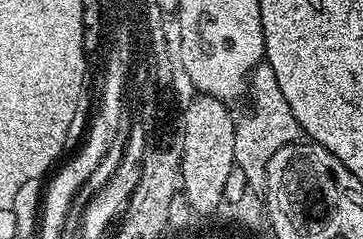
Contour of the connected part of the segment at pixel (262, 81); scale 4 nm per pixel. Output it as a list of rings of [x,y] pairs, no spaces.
[[[262,62],[254,68],[252,74],[247,79],[248,97],[253,97],[253,115],[250,118],[240,119],[239,125],[236,127],[237,139],[235,140],[235,148],[233,156],[236,165],[246,173],[250,187],[254,191],[260,191],[265,184],[265,169],[271,160],[271,156],[275,156],[275,152],[279,152],[279,148],[283,148],[288,142],[296,142],[302,137],[303,131],[300,124],[295,120],[295,116],[291,112],[291,108],[287,104],[287,100],[283,96],[283,92],[279,88],[279,80],[275,80],[275,72],[269,67],[268,62]]]

